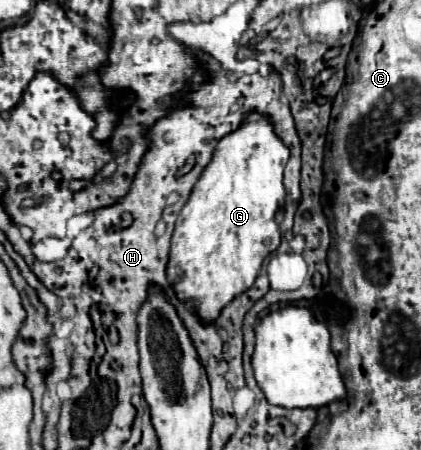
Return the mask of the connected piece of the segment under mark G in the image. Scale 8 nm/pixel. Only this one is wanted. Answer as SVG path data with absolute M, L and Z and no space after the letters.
M247 112L237 130L229 132L217 142L209 166L203 170L201 178L193 186L189 200L185 202L171 238L171 254L167 264L167 276L181 300L197 298L197 314L211 322L227 302L249 290L259 274L263 260L277 250L281 242L281 230L277 214L285 202L283 170L289 160L287 144L273 132L273 120L267 114Z

